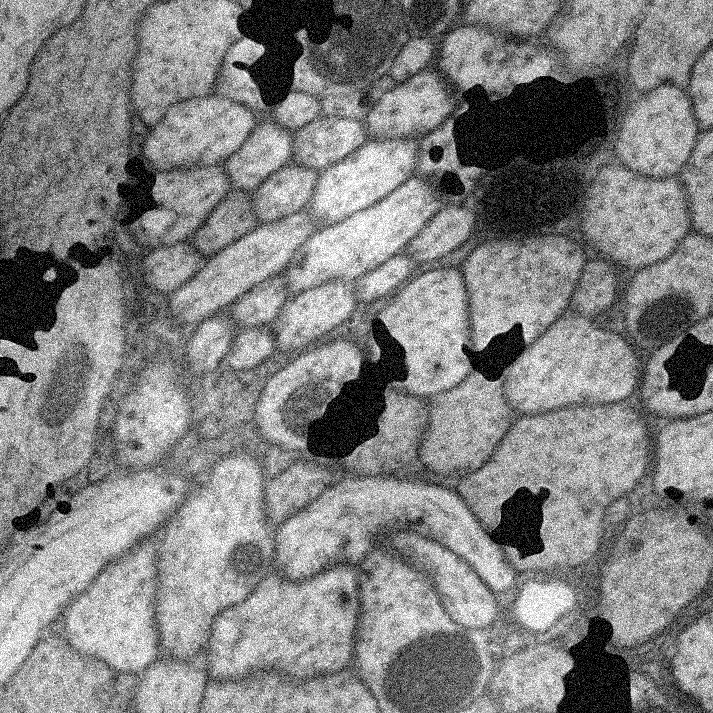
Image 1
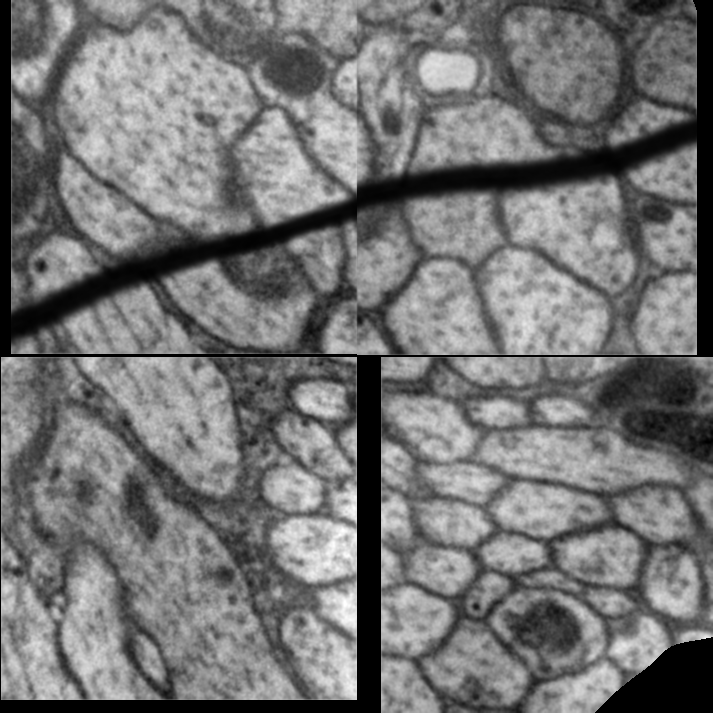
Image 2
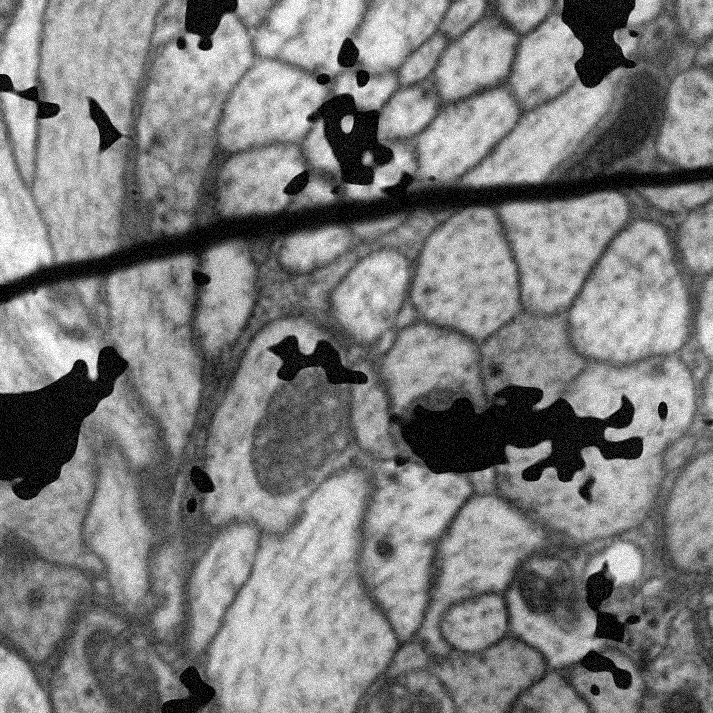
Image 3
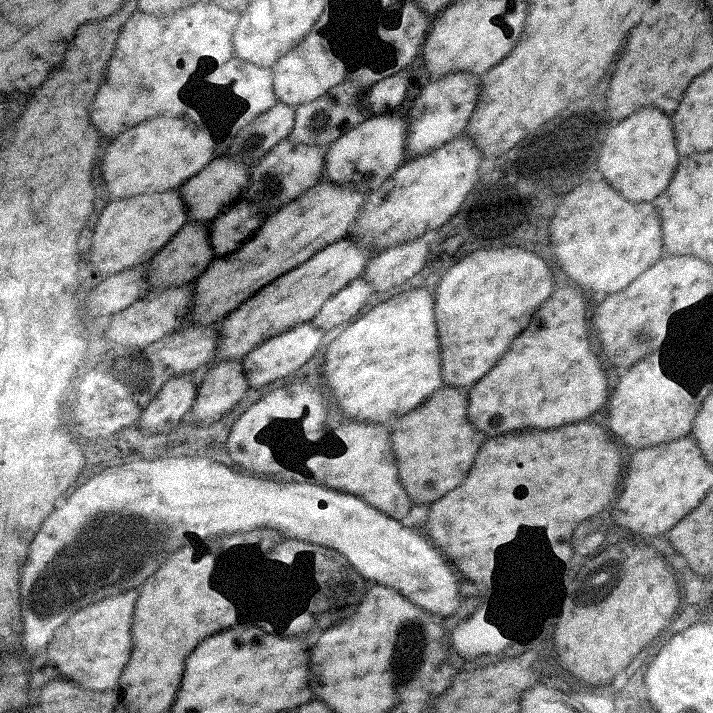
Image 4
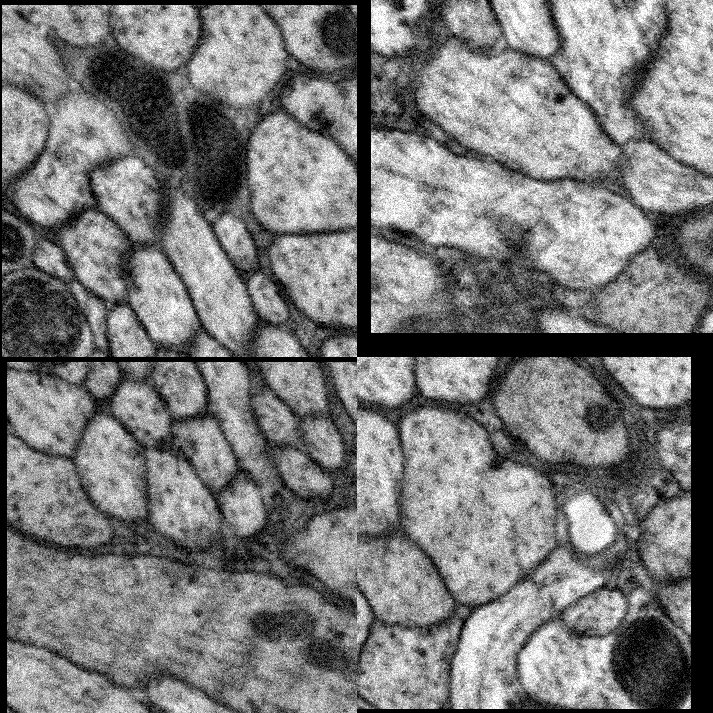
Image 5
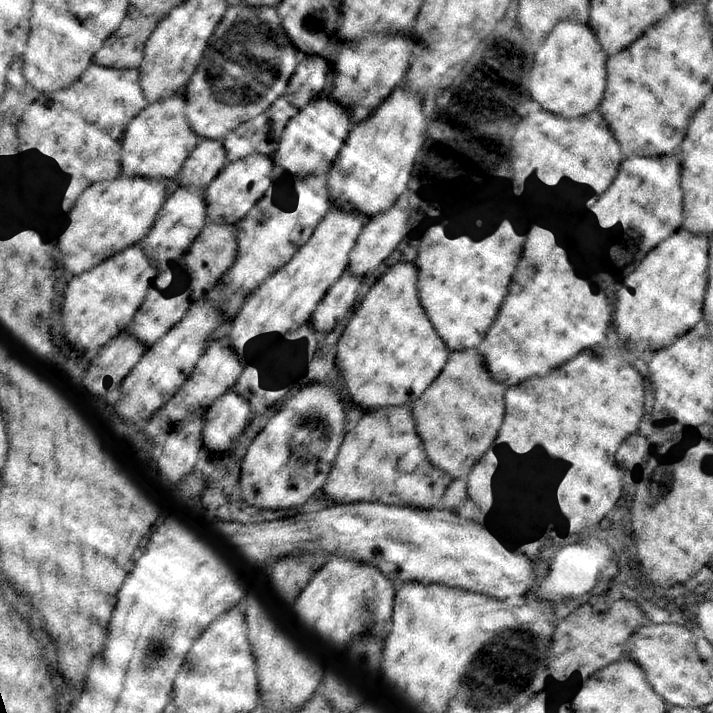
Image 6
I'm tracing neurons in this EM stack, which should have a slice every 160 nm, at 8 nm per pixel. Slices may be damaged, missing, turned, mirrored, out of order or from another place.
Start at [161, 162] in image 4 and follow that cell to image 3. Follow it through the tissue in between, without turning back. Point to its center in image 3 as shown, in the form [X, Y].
[275, 102]

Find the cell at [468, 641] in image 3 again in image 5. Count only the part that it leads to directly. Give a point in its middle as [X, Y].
[601, 613]

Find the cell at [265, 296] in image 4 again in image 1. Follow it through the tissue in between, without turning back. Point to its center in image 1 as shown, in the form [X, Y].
[340, 253]

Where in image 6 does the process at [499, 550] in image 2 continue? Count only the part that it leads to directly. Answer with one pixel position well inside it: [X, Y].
[239, 185]

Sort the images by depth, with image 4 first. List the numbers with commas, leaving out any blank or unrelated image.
4, 6, 1, 5, 2, 3

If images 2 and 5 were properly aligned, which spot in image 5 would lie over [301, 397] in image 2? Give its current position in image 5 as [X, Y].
[310, 436]

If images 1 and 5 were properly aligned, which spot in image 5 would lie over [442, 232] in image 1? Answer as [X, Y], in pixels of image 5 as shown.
[242, 263]

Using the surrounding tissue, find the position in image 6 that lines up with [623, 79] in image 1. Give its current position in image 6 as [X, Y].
[525, 15]

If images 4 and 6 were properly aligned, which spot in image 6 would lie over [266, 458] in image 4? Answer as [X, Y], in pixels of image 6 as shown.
[279, 503]

